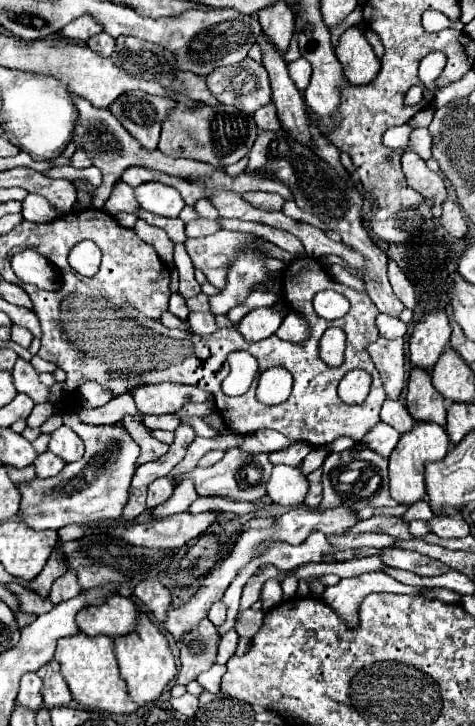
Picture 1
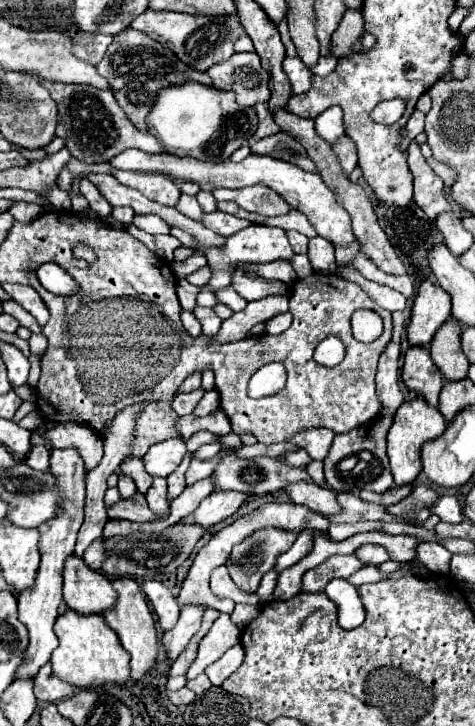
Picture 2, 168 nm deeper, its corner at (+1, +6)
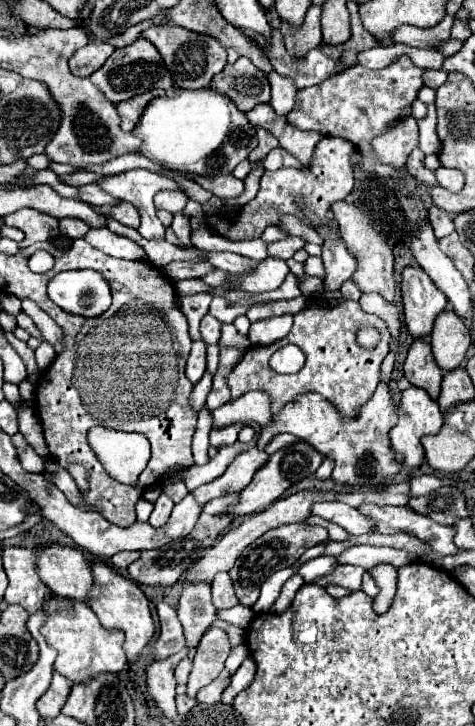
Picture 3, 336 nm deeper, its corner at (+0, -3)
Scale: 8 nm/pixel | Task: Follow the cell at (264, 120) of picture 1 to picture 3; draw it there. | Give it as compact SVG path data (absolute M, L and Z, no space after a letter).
M263 127L257 129L257 139L259 139L259 145L249 153L249 161L261 161L261 159L265 159L265 155L279 145L277 139L267 129L263 129Z

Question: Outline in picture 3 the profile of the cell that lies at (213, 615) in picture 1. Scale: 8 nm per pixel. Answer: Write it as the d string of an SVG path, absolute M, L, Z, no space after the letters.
M217 573L215 579L213 579L213 605L217 609L229 609L233 605L239 603L235 591L233 591L233 585L231 585L231 579L227 573Z

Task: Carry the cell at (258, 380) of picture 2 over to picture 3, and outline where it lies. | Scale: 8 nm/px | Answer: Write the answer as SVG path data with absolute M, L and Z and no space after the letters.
M249 391L245 397L229 401L213 411L213 427L225 427L233 423L255 421L265 427L271 421L269 397L261 391Z

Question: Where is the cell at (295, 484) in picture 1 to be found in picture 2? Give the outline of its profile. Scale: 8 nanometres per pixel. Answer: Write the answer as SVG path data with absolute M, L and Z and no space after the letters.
M296 482L288 484L286 492L292 502L304 504L322 516L332 516L340 512L340 504L336 502L336 492L330 488L322 488L314 482Z

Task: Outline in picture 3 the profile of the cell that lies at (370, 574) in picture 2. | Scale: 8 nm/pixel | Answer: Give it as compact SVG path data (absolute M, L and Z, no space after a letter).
M341 565L337 571L333 571L333 575L329 575L327 579L319 579L317 583L321 587L329 587L329 585L339 585L345 587L347 591L357 591L361 589L361 577L365 571L361 571L361 567L349 567L349 565Z

